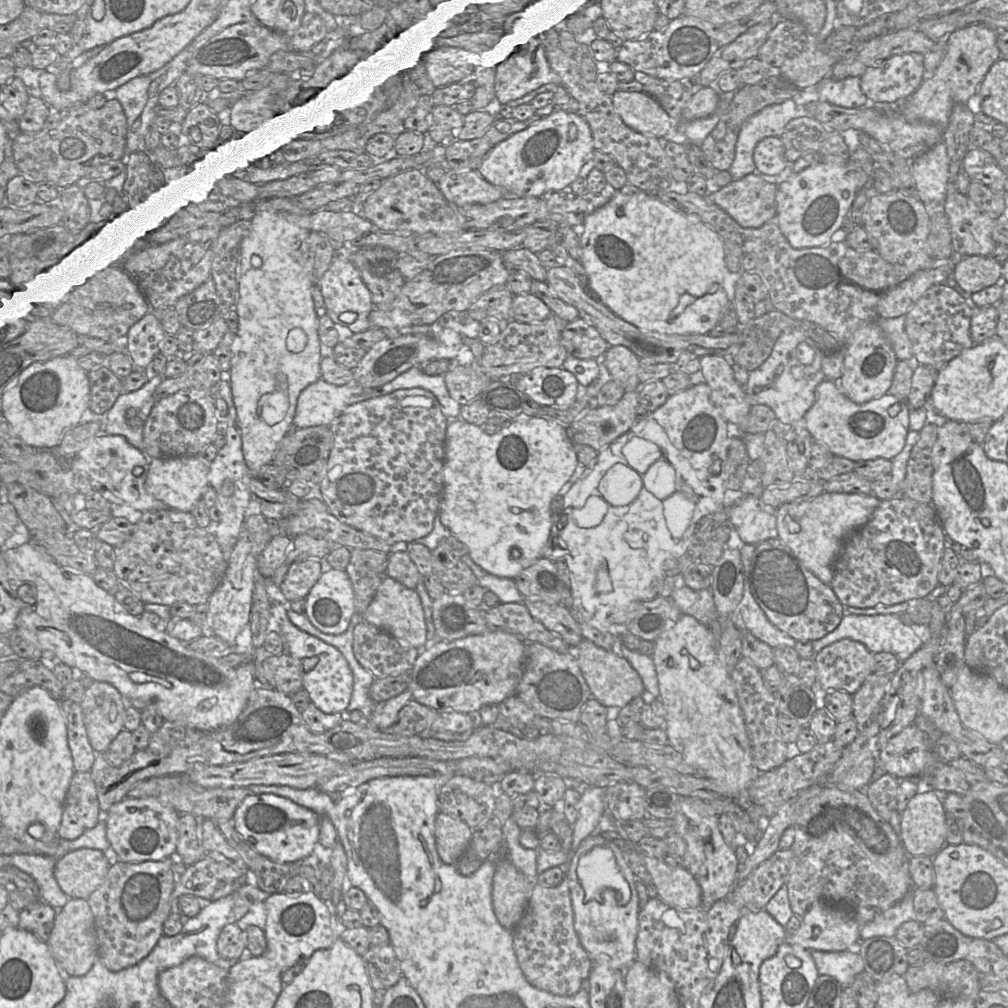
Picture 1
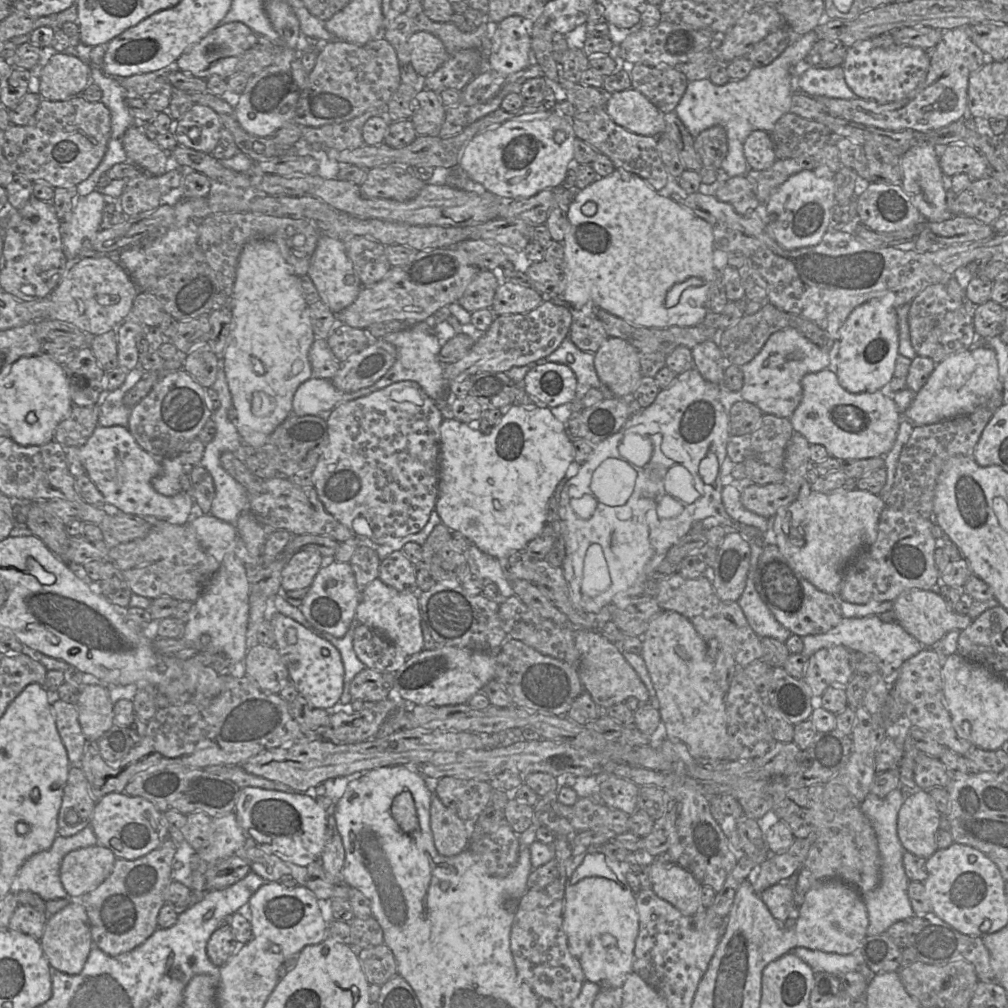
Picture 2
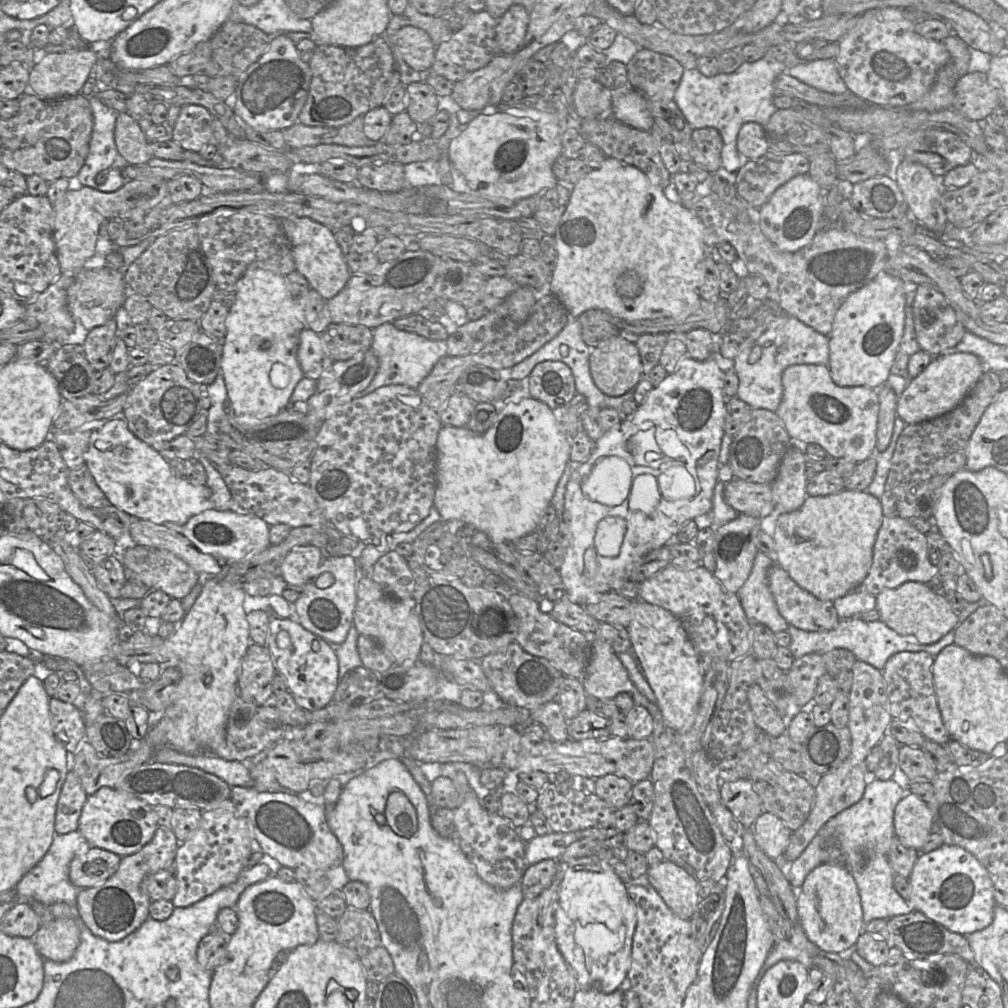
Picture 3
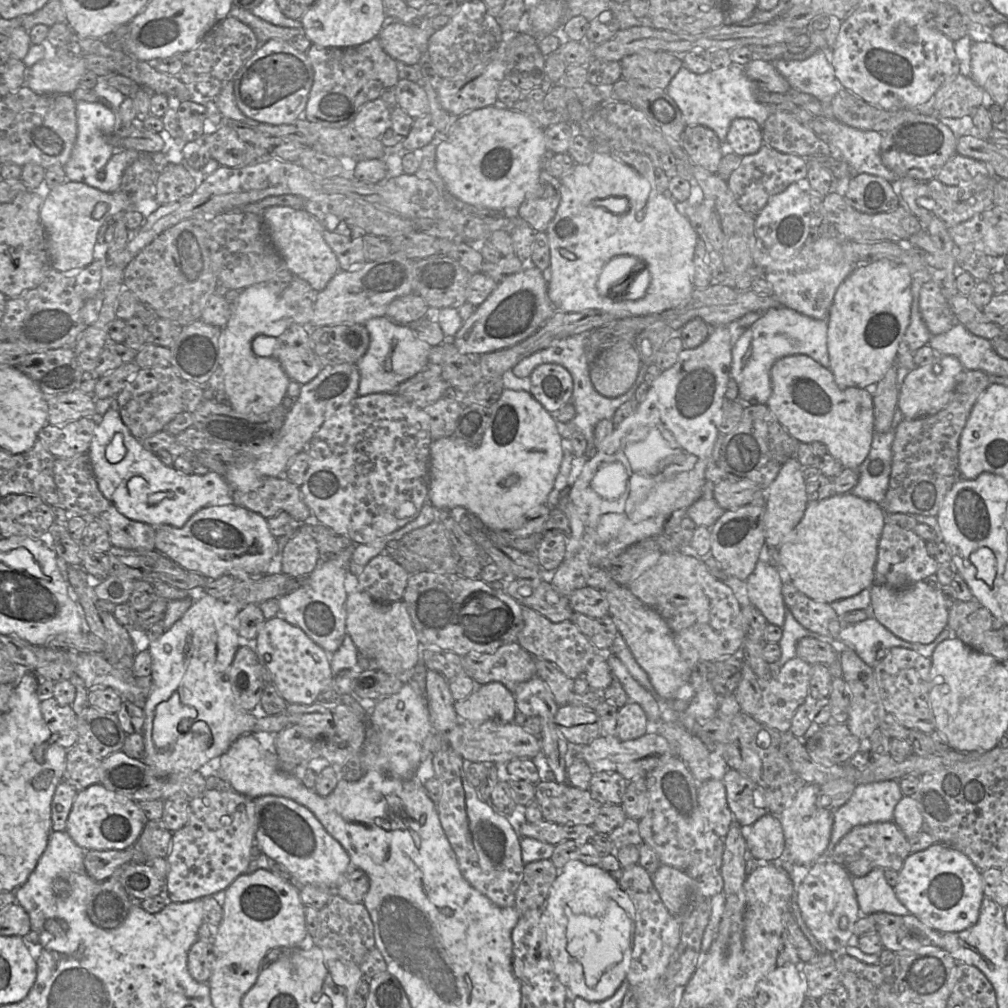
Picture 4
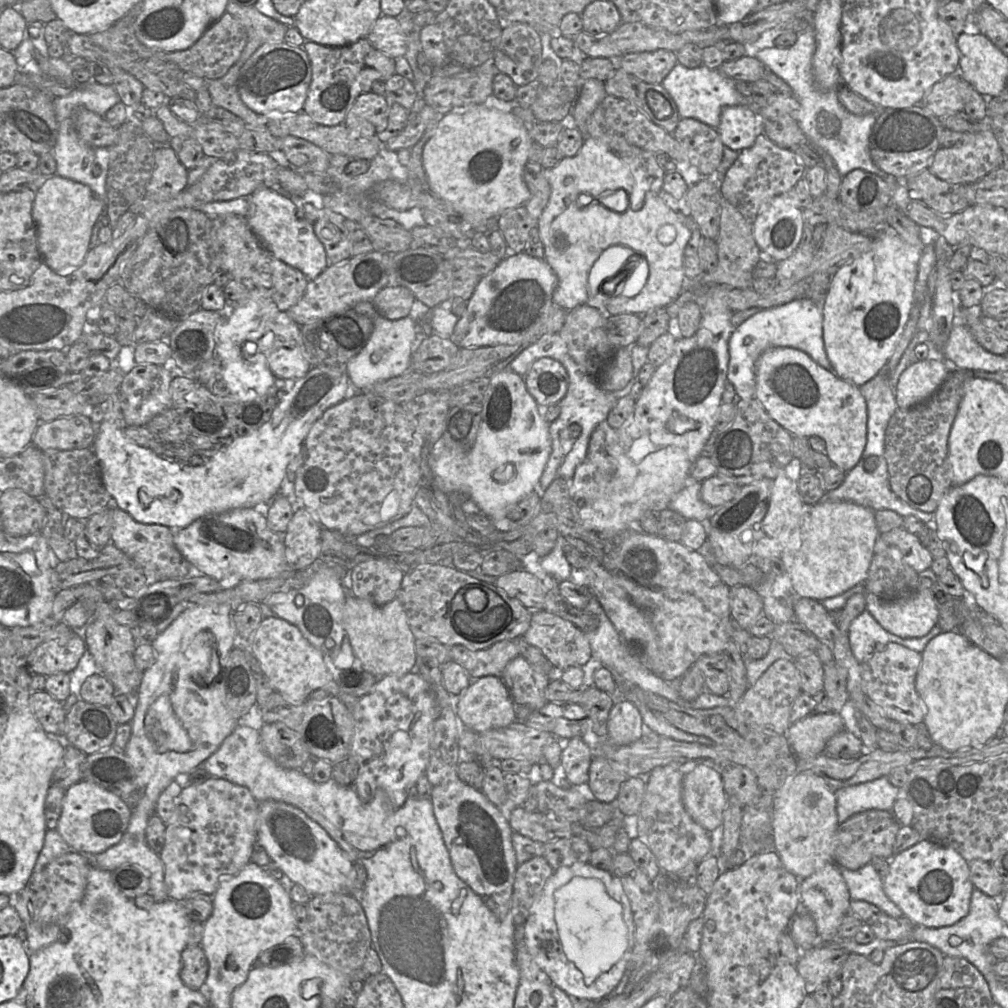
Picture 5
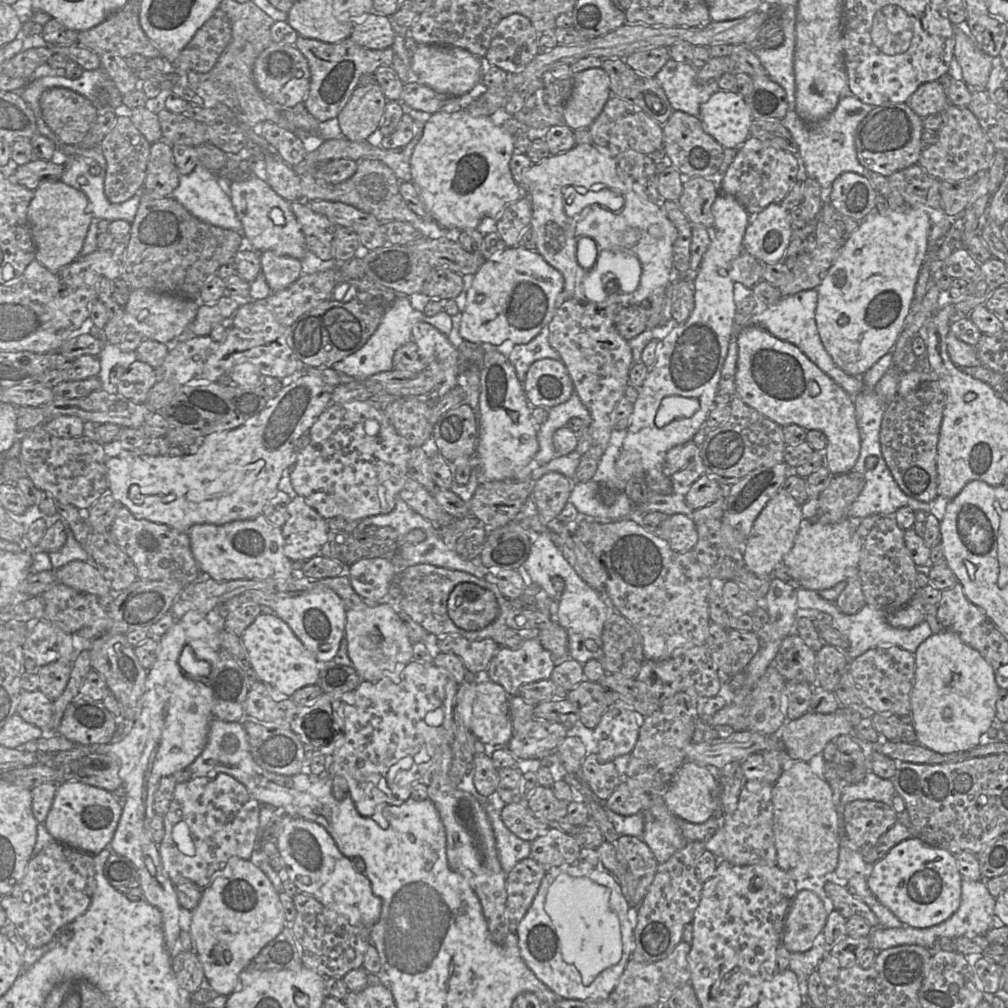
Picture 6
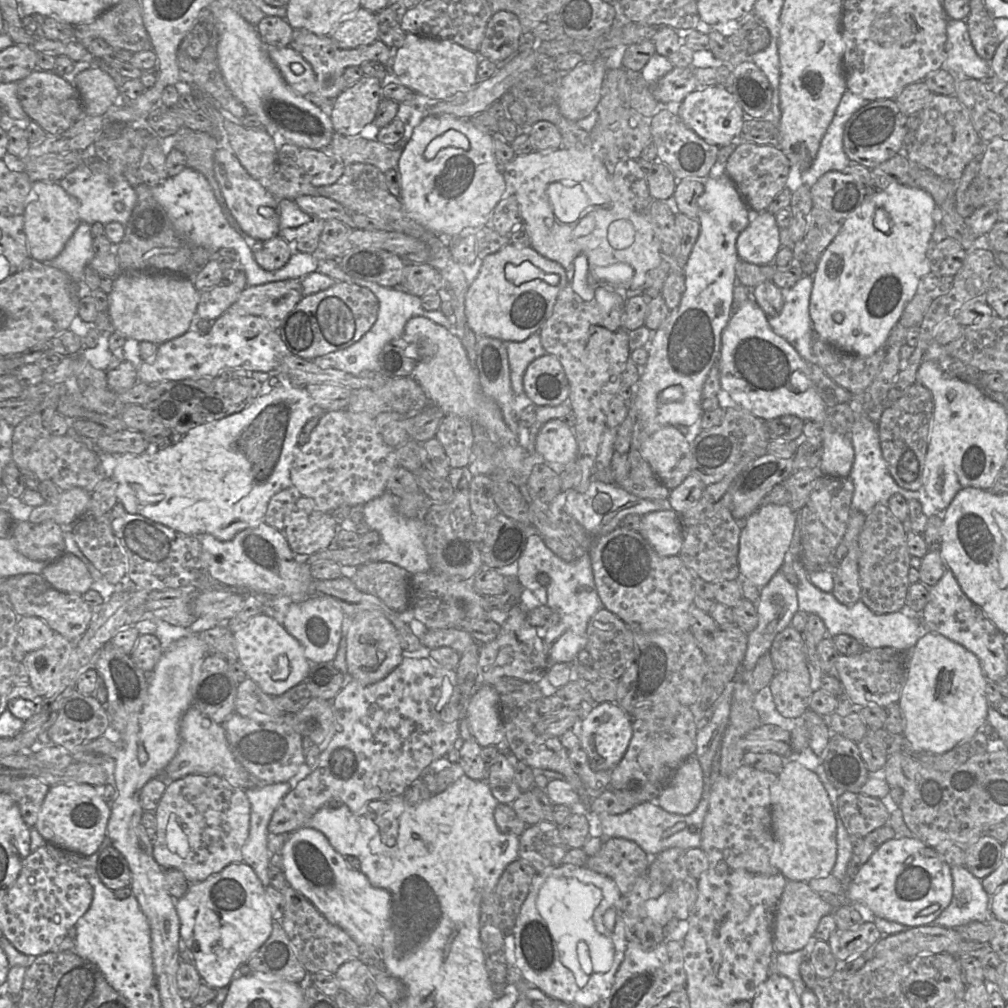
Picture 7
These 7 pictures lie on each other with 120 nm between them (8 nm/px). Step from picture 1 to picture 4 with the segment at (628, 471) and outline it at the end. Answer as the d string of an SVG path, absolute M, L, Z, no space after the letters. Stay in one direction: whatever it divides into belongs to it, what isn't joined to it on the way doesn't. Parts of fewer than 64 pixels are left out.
M620 462L601 466L592 479L593 490L605 499L616 499L626 489L627 473Z

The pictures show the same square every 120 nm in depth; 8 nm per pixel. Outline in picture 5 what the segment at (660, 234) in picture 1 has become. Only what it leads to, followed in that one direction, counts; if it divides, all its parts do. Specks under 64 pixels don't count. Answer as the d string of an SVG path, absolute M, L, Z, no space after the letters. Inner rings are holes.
M587 137L573 157L564 157L553 168L543 169L543 174L551 187L549 201L537 220L537 228L544 245L544 259L557 276L557 286L554 291L554 304L566 311L588 302L588 274L602 252L610 246L622 245L632 249L638 257L643 257L649 268L647 282L641 292L632 298L618 298L608 302L604 308L607 315L637 314L643 316L647 312L660 307L667 307L675 301L683 289L687 278L683 268L684 249L691 238L691 231L686 226L686 218L681 212L669 208L659 196L659 193L645 191L637 185L626 163L602 141ZM623 189L629 196L629 208L623 213L614 212L601 203L599 198L605 197L616 190ZM669 224L675 227L675 240L669 245L662 245L657 239L658 229Z

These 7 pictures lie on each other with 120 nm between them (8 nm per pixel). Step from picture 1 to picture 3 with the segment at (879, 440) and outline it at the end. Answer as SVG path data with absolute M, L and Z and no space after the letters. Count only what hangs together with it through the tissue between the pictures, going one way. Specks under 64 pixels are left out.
M795 364L782 374L783 397L775 412L783 422L792 440L807 445L816 443L835 458L860 463L870 458L877 444L877 425L880 408L879 396L869 387L839 387L831 377L828 366L818 364Z

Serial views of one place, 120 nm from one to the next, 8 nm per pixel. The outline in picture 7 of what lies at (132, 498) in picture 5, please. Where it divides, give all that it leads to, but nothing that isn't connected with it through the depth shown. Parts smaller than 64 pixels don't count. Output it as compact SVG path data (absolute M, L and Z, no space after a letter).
M281 386L273 389L272 392L267 395L259 395L241 412L194 427L183 435L177 443L172 443L172 445L165 449L159 449L157 444L150 444L149 448L142 454L124 454L117 458L117 463L112 475L118 485L116 491L118 501L123 504L128 513L142 515L154 522L186 535L198 536L207 533L221 541L230 540L240 530L255 527L261 520L264 520L268 501L275 493L282 489L288 489L295 497L295 501L300 495L290 479L290 468L297 451L298 436L305 424L313 417L314 406L316 405L305 387Z

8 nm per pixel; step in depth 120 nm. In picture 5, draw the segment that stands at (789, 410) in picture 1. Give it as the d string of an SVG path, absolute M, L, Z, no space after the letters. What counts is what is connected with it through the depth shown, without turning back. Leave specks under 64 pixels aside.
M801 297L769 309L761 309L737 327L729 340L727 382L731 383L740 399L755 398L755 368L760 355L772 347L792 347L809 355L826 370L833 371L823 341L822 304Z

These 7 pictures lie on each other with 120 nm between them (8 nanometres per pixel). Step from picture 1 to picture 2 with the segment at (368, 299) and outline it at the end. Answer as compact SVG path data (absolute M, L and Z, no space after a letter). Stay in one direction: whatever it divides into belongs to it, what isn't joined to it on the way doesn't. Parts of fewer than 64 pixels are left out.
M321 234L316 249L310 259L308 276L314 283L320 300L334 313L338 314L351 305L357 298L363 287L360 278L355 271L352 261L347 255L344 242Z

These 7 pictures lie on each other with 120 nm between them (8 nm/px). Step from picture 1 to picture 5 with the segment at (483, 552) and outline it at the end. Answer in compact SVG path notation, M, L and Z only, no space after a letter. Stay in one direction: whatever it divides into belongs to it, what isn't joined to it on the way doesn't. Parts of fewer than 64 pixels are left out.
M510 368L496 372L490 377L489 386L484 394L481 405L482 418L476 441L472 449L469 452L453 451L452 449L445 446L443 438L441 438L434 444L433 453L429 453L429 467L432 472L433 484L438 489L440 489L445 494L453 491L466 491L467 493L469 493L470 499L472 499L478 505L482 513L490 518L495 513L498 513L503 509L508 509L511 505L519 502L529 493L538 489L542 473L551 454L552 441L549 433L549 423L542 417L540 413L540 406L536 403L535 399L528 392L525 385L524 377L515 373Z

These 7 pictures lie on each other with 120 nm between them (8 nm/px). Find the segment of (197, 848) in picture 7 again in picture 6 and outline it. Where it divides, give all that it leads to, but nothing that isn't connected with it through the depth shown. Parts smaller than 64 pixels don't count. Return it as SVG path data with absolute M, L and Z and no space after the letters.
M225 773L194 777L177 783L169 809L163 816L164 836L158 845L162 867L172 883L194 883L205 888L215 878L215 873L226 868L230 859L249 860L258 847L260 806L241 782Z

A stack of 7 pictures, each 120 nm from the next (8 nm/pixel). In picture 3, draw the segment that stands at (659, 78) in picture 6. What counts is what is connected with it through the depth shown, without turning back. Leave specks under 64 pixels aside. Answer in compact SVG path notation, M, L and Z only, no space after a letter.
M765 55L754 63L744 62L733 73L719 73L706 77L697 69L684 69L674 94L674 102L684 115L692 130L712 127L721 135L721 167L736 173L747 161L737 151L737 135L746 122L755 122L764 127L777 110L773 104L774 81L788 68L771 55Z

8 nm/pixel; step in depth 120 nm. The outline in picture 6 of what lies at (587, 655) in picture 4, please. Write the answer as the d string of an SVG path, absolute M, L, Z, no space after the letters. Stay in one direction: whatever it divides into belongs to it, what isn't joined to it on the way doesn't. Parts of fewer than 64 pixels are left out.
M549 620L541 629L525 629L517 632L523 639L538 638L554 659L568 655L568 633L556 621Z

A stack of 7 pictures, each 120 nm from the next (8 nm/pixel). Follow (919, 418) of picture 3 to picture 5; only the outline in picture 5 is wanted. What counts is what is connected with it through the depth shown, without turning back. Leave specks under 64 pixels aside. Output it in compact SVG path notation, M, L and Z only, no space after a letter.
M927 359L908 366L898 379L895 399L899 409L909 409L929 400L949 376L944 359Z

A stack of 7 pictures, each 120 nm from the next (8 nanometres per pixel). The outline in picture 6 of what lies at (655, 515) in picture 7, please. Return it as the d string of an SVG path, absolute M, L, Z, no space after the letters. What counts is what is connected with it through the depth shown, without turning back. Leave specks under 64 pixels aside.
M684 514L668 516L656 531L656 535L678 553L692 551L698 541L695 523L690 516Z

